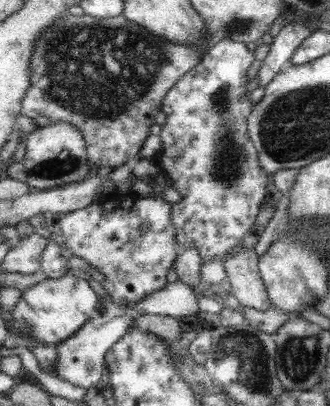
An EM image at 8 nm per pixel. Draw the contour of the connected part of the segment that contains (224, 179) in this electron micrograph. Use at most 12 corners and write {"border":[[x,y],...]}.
{"border":[[223,39],[169,91],[177,241],[240,248],[268,197],[248,131],[255,53]]}

